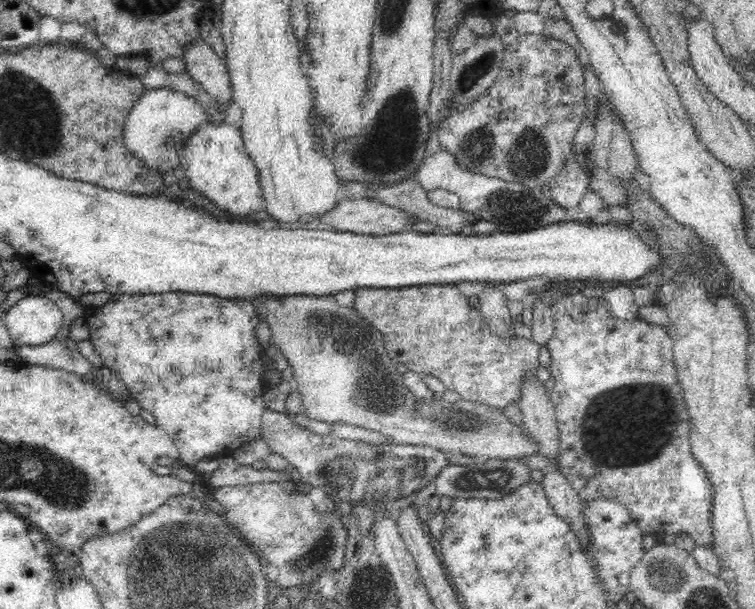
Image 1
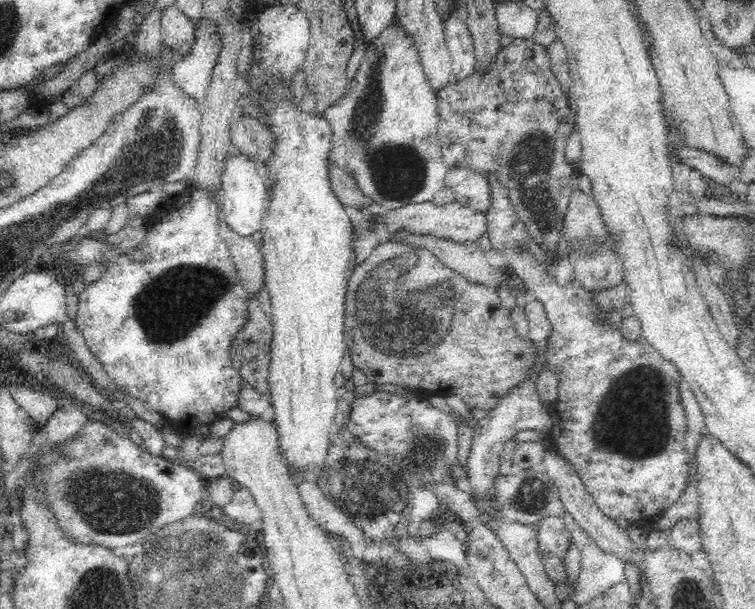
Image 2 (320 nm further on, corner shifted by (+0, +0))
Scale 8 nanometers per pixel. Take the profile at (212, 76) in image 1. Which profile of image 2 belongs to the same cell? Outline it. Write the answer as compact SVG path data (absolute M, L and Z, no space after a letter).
M170 5L161 12L160 17L162 44L170 47L176 60L190 54L196 36L193 35L195 21L178 11L176 5Z

